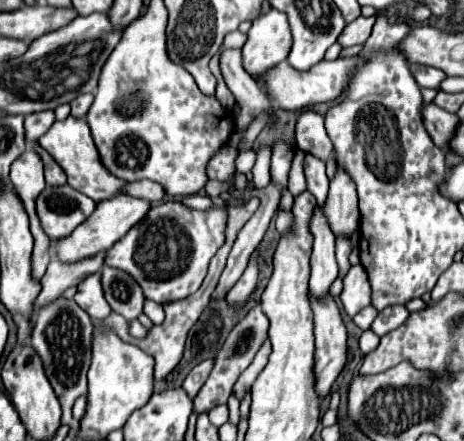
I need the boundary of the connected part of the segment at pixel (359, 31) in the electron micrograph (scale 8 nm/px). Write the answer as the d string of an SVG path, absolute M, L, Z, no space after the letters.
M358 17L352 23L346 25L346 29L342 31L342 35L338 37L338 43L346 49L346 47L354 47L354 45L362 45L366 43L366 39L372 33L372 27L376 23L376 17Z

